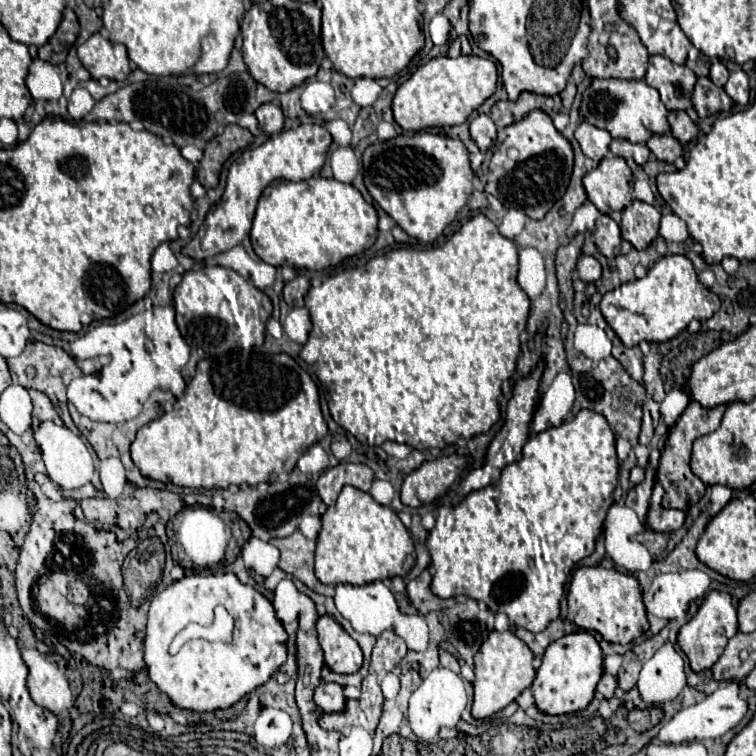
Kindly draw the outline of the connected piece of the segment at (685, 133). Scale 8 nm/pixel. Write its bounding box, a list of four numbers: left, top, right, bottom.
[668,112,698,144]

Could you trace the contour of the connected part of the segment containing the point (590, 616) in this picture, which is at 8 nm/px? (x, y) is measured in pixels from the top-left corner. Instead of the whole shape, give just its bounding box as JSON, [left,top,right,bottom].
[568,566,648,644]

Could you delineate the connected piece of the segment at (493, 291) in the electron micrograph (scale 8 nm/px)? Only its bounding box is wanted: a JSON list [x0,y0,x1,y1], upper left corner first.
[300,214,530,450]

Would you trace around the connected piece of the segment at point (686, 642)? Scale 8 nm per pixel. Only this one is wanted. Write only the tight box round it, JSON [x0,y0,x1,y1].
[678,592,738,672]

